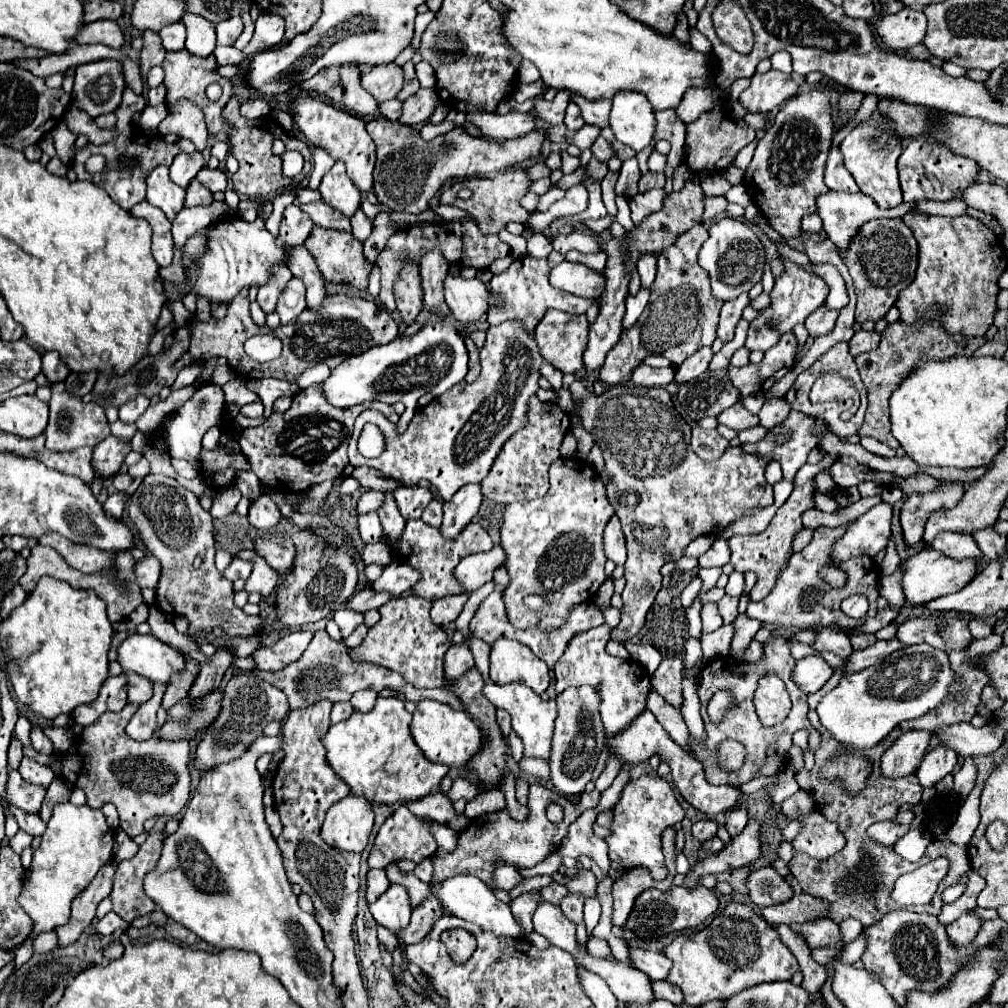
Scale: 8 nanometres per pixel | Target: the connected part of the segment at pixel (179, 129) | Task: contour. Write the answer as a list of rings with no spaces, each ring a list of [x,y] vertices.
[[[179,99],[175,107],[169,105],[169,115],[161,121],[157,131],[161,135],[175,133],[179,137],[191,139],[199,151],[207,147],[207,131],[205,131],[203,113],[197,105],[193,105],[187,99]]]

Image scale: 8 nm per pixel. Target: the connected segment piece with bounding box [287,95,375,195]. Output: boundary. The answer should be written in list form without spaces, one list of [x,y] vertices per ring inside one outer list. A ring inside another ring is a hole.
[[[299,95],[289,101],[287,111],[293,117],[295,127],[307,137],[311,145],[325,147],[333,159],[339,159],[347,165],[347,175],[353,181],[353,185],[361,191],[361,195],[367,195],[373,191],[373,169],[375,169],[375,143],[365,131],[365,123],[341,109],[335,109],[331,103],[323,101],[321,97],[309,97]]]

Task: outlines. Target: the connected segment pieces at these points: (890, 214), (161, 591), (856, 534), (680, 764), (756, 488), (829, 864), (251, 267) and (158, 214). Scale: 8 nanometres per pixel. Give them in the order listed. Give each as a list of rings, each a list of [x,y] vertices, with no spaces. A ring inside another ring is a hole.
[[[827,193],[823,197],[819,197],[819,217],[823,219],[823,229],[827,233],[827,237],[835,243],[835,247],[839,251],[847,251],[849,245],[851,245],[851,239],[857,235],[857,231],[861,229],[863,223],[871,221],[871,219],[877,218],[902,218],[906,213],[911,212],[915,207],[915,202],[906,203],[903,202],[899,206],[882,210],[863,193]]]
[[[147,475],[139,489],[133,493],[129,503],[129,517],[133,525],[137,527],[141,539],[149,547],[149,551],[161,561],[163,571],[155,595],[155,607],[169,615],[183,615],[189,621],[189,635],[195,639],[195,633],[211,633],[215,627],[219,627],[229,637],[255,637],[265,633],[263,623],[259,617],[245,615],[241,609],[233,605],[233,583],[223,579],[223,575],[215,569],[213,557],[215,557],[215,537],[213,537],[213,523],[209,511],[205,511],[199,505],[199,499],[185,487],[181,487],[175,479],[163,477],[163,475]],[[201,555],[203,563],[201,567],[193,567],[193,559]]]
[[[879,503],[861,515],[847,533],[835,543],[833,563],[841,563],[859,555],[877,555],[885,549],[891,535],[891,505]]]
[[[645,709],[639,717],[635,717],[635,721],[631,721],[623,731],[619,731],[613,737],[607,737],[607,747],[621,757],[621,763],[642,763],[655,754],[659,755],[661,761],[665,761],[671,767],[673,783],[679,789],[679,793],[683,795],[683,799],[709,817],[715,817],[717,813],[723,813],[727,809],[737,807],[737,803],[741,799],[739,789],[735,789],[731,785],[717,785],[715,787],[715,785],[707,783],[707,779],[703,775],[703,765],[691,753],[683,751],[667,735],[667,731],[661,727],[661,723],[655,719],[655,715],[649,709]]]
[[[587,377],[569,387],[575,401],[581,401],[581,423],[583,427],[597,439],[603,449],[605,469],[599,473],[607,499],[613,505],[617,517],[621,519],[621,527],[627,541],[627,561],[625,561],[625,579],[627,585],[623,589],[623,611],[621,623],[611,631],[611,639],[627,641],[645,623],[645,615],[655,601],[655,595],[661,589],[661,567],[667,561],[675,561],[683,557],[685,547],[697,539],[699,535],[711,535],[721,531],[747,513],[753,507],[773,505],[773,487],[765,481],[765,467],[769,459],[745,453],[741,447],[727,447],[727,451],[717,461],[703,461],[691,449],[691,427],[685,419],[675,411],[671,395],[663,387],[639,387],[639,385],[619,385],[607,389],[605,395],[597,397],[587,391]]]
[[[911,721],[907,723],[901,723],[897,729],[893,729],[879,745],[875,745],[875,749],[869,749],[869,751],[863,751],[865,757],[869,757],[873,761],[873,773],[869,777],[869,783],[867,783],[867,789],[863,793],[859,793],[859,797],[847,797],[843,793],[843,789],[835,789],[831,787],[829,783],[823,783],[819,781],[819,769],[821,765],[833,757],[835,753],[841,753],[841,745],[839,741],[835,741],[831,737],[831,733],[827,733],[827,729],[817,729],[821,733],[821,745],[817,747],[815,751],[815,767],[811,769],[811,777],[809,777],[809,793],[811,793],[811,799],[813,799],[813,805],[815,805],[815,811],[819,811],[821,815],[825,815],[825,819],[829,821],[835,821],[835,823],[841,823],[841,831],[847,839],[847,845],[843,847],[843,851],[839,855],[833,855],[829,859],[811,859],[809,855],[793,855],[793,859],[787,863],[789,865],[789,871],[791,875],[799,881],[803,893],[811,895],[811,897],[819,897],[819,899],[825,899],[829,901],[829,917],[831,921],[835,923],[841,923],[843,919],[849,919],[849,917],[855,917],[859,919],[865,927],[867,925],[873,925],[875,921],[879,921],[879,917],[887,915],[889,911],[895,911],[899,909],[899,905],[891,899],[891,891],[893,891],[893,885],[897,881],[899,875],[903,873],[909,873],[937,857],[947,857],[949,859],[949,871],[944,879],[944,886],[940,886],[937,889],[935,896],[931,903],[926,905],[926,912],[933,915],[939,915],[943,906],[941,894],[949,886],[959,883],[959,877],[965,875],[969,871],[969,859],[967,859],[967,851],[963,851],[961,847],[955,847],[951,843],[931,843],[931,847],[927,847],[925,855],[921,857],[921,861],[917,863],[909,863],[905,859],[901,859],[893,847],[887,847],[887,845],[881,845],[877,843],[875,839],[871,839],[867,835],[867,827],[877,823],[877,821],[883,821],[883,819],[891,819],[897,815],[899,807],[909,803],[921,803],[921,793],[923,789],[919,787],[917,783],[917,777],[915,773],[911,773],[909,777],[901,777],[901,779],[887,779],[881,775],[881,769],[879,769],[879,761],[881,761],[881,753],[887,751],[891,747],[891,743],[895,741],[895,737],[899,737],[903,731],[907,731],[911,727]],[[837,887],[843,887],[845,891],[839,893]]]
[[[233,215],[209,227],[209,251],[195,261],[199,275],[193,293],[207,297],[211,303],[231,301],[239,289],[263,285],[269,279],[269,267],[275,263],[285,263],[285,249],[281,249],[275,237],[265,229],[265,221],[257,217],[253,223],[247,223]]]
[[[141,201],[131,209],[131,215],[141,217],[151,225],[151,229],[153,229],[153,235],[151,235],[153,259],[157,261],[157,265],[167,267],[173,259],[173,237],[171,237],[171,223],[165,217],[165,213],[159,207],[153,207],[151,203]]]

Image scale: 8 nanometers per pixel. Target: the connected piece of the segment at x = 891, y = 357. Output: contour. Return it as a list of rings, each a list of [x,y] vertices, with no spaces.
[[[921,319],[917,325],[905,325],[903,321],[897,323],[889,323],[887,329],[881,333],[881,343],[877,349],[869,351],[869,353],[861,353],[859,357],[855,357],[855,363],[859,367],[861,379],[869,391],[867,399],[869,399],[869,407],[863,419],[863,425],[859,427],[859,435],[867,435],[867,437],[875,437],[881,443],[887,443],[889,447],[897,449],[899,443],[889,435],[891,433],[891,421],[887,417],[887,405],[889,405],[889,397],[895,391],[895,387],[901,383],[903,377],[907,377],[907,373],[911,373],[911,369],[927,355],[929,359],[949,359],[953,355],[973,355],[983,343],[987,343],[987,337],[967,337],[967,335],[951,335],[947,333],[939,321],[935,319]]]

